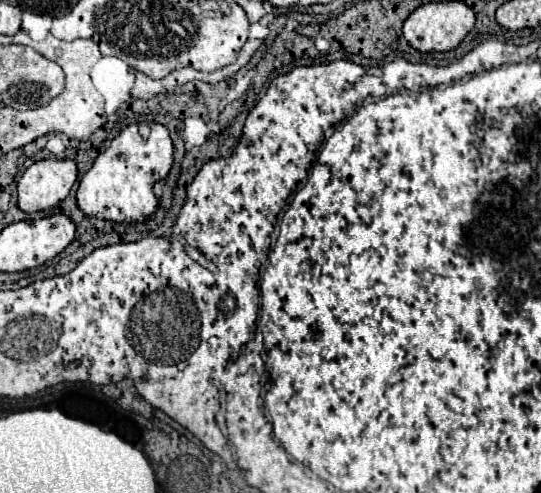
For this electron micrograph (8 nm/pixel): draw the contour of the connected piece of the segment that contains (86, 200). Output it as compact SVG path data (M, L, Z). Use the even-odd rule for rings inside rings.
M150 123L148 129L148 137L142 139L140 125L128 125L110 143L110 147L96 157L90 171L86 171L86 175L80 179L76 191L76 201L84 215L124 225L152 219L160 203L152 187L156 181L168 177L174 163L174 145L164 125Z

